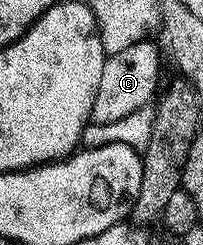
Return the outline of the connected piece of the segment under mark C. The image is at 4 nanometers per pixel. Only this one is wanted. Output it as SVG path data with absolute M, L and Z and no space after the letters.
M149 39L133 43L126 50L108 54L90 120L97 125L106 125L126 118L133 111L146 108L154 100L153 93L159 77L159 55L161 51L158 44Z

